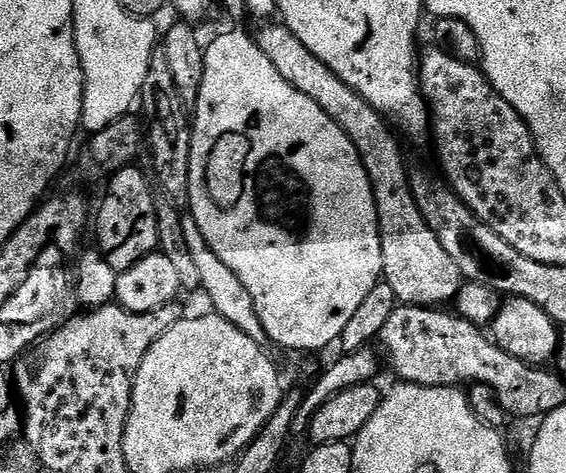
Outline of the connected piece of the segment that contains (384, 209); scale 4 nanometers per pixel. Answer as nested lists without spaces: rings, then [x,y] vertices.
[[[266,23],[259,29],[262,30],[256,33],[258,46],[272,67],[276,67],[281,77],[288,79],[288,83],[292,83],[300,95],[308,95],[308,99],[312,99],[312,103],[316,103],[316,107],[320,107],[320,111],[324,111],[324,115],[328,115],[328,119],[332,119],[332,123],[336,123],[336,127],[340,127],[340,131],[352,139],[352,147],[356,147],[360,163],[364,163],[376,203],[384,284],[392,287],[392,295],[396,295],[398,302],[404,305],[442,307],[445,301],[453,302],[464,284],[460,267],[456,267],[448,251],[444,251],[432,227],[424,223],[420,207],[416,207],[410,186],[411,170],[406,169],[402,149],[398,146],[399,138],[387,118],[377,113],[363,97],[356,95],[348,83],[332,75],[332,71],[328,71],[328,67],[324,67],[324,63],[320,63],[320,59],[316,59],[316,55],[312,55],[312,51],[308,51],[300,39],[296,39],[288,26]]]

